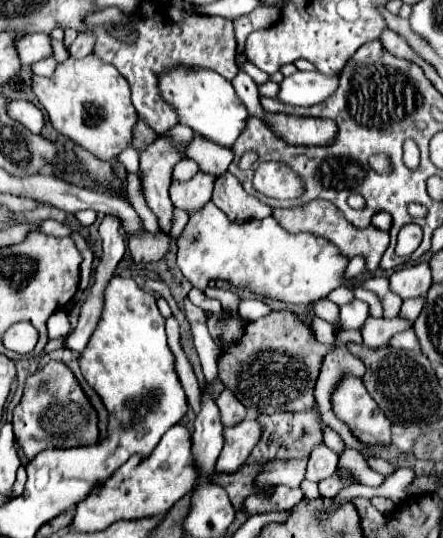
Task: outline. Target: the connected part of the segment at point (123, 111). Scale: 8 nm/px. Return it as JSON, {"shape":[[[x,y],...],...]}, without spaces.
{"shape":[[[88,54],[80,60],[70,56],[48,78],[32,74],[32,92],[48,112],[52,126],[94,156],[114,160],[126,148],[130,128],[134,126],[134,118],[138,118],[130,102],[130,86],[116,68],[110,68],[98,56]]]}

